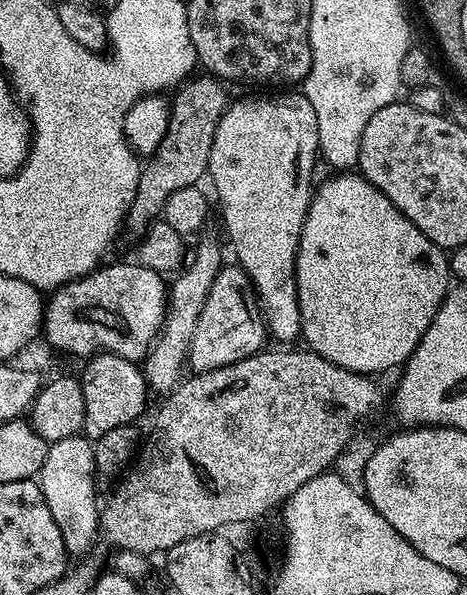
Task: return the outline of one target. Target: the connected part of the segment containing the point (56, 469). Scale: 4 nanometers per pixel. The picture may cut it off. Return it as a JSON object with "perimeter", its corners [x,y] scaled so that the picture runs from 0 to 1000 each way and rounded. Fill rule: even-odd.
{"perimeter":[[[156,731],[116,741],[99,758],[96,776],[84,798],[84,813],[103,840],[103,850],[131,887],[141,923],[156,924],[163,908],[184,891],[191,906],[210,906],[214,896],[214,849],[203,824],[201,748],[176,731]]]}

